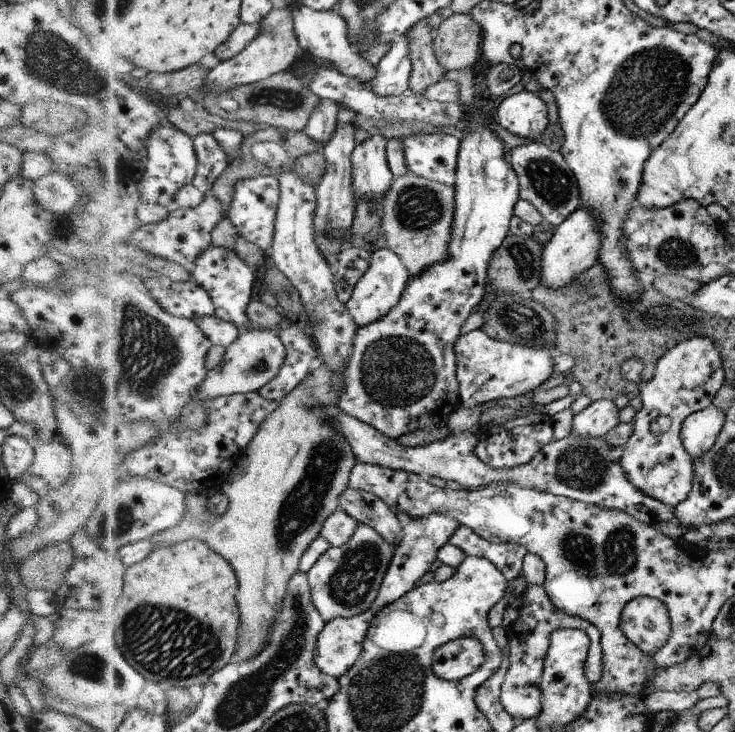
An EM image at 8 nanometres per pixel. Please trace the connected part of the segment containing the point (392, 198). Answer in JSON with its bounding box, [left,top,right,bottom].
[381,170,456,276]

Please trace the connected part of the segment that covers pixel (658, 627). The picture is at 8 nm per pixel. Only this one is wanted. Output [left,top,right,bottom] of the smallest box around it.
[621,598,670,656]

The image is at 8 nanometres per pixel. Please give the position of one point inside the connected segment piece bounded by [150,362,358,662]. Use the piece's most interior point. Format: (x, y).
(300, 465)

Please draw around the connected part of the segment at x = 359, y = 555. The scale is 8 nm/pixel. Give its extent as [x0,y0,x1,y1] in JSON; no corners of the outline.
[309,528,394,623]

